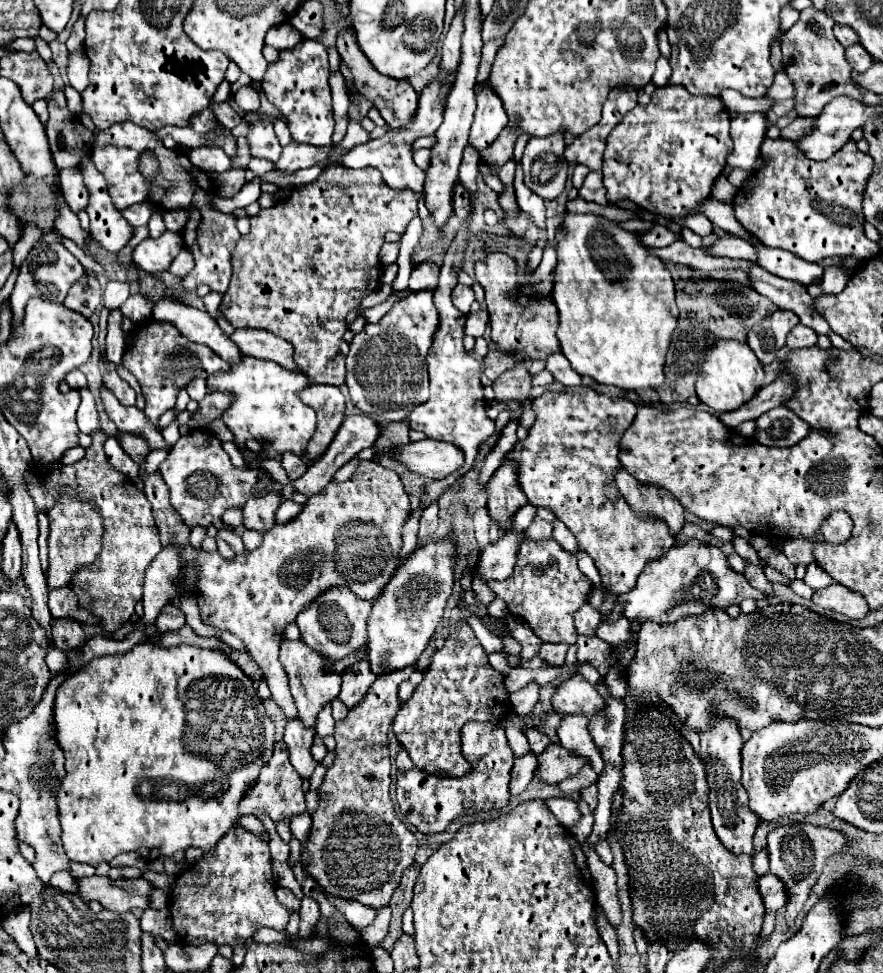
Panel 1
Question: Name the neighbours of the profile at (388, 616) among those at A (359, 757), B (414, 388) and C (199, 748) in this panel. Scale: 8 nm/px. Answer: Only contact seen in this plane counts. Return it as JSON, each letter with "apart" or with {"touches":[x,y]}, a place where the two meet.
{"A":{"touches":[396,669]},"B":"apart","C":"apart"}

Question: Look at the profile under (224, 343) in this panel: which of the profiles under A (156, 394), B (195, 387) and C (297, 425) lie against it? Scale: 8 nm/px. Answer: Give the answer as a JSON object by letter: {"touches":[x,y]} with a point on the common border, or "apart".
{"A":{"touches":[192,339]},"B":"apart","C":{"touches":[239,362]}}

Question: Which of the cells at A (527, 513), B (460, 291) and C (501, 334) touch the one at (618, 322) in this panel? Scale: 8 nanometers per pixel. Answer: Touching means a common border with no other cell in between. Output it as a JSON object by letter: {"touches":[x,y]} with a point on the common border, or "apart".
{"A":"apart","B":"apart","C":{"touches":[558,321]}}

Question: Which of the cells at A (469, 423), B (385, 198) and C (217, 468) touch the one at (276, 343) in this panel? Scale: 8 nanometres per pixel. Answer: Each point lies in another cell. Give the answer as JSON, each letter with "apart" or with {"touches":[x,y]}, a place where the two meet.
{"A":"apart","B":{"touches":[279,337]},"C":"apart"}

